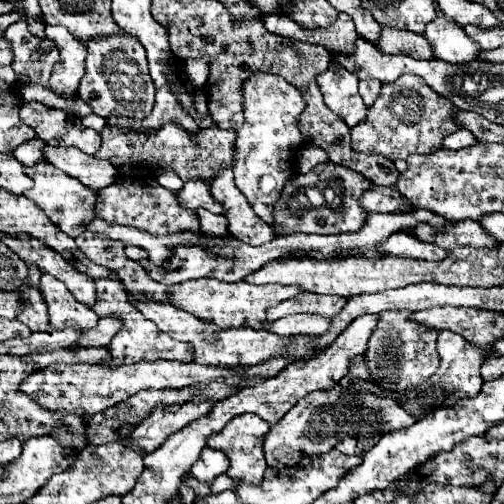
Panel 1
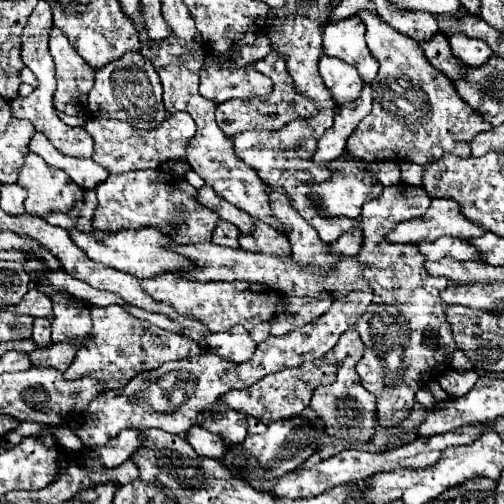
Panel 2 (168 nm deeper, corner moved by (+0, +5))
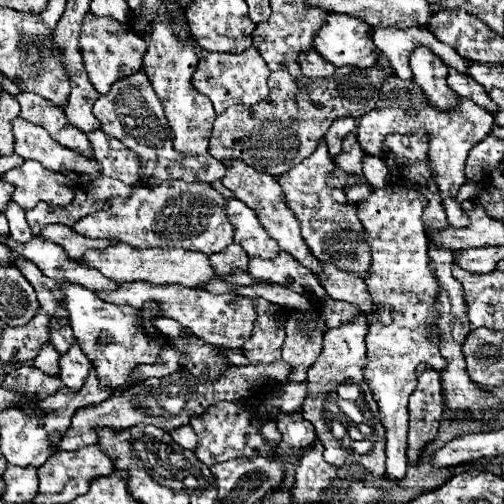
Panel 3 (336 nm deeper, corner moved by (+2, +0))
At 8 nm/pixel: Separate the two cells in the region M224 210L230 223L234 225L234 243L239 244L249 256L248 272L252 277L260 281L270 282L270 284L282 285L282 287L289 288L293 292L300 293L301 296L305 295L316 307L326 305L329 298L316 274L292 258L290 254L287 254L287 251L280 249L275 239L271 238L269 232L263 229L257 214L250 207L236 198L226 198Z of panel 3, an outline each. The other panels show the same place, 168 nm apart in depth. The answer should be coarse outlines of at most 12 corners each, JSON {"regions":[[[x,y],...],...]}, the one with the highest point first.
{"regions":[[[226,198],[234,243],[248,256],[271,259],[278,243],[257,214]],[[280,249],[249,256],[248,272],[308,297],[329,300],[316,274]]]}

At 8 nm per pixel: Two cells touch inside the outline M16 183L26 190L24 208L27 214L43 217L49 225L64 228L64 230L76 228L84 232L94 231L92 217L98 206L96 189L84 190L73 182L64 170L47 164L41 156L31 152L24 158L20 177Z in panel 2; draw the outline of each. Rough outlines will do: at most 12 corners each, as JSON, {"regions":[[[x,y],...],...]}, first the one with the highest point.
{"regions":[[[31,152],[16,183],[26,213],[71,210],[85,194],[64,170]],[[96,189],[85,190],[71,210],[42,217],[49,225],[94,231]]]}

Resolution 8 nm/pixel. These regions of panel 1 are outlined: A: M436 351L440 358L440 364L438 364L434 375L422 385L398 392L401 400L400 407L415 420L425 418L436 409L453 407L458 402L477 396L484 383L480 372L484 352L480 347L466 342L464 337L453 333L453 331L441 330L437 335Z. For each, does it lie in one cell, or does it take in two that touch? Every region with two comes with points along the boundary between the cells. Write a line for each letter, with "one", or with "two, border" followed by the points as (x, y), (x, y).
A: one

